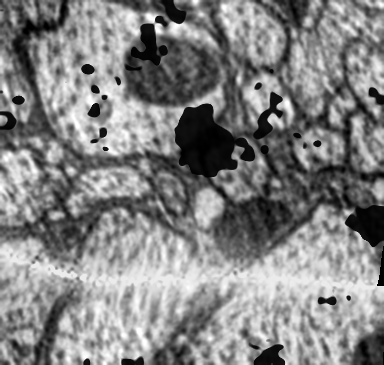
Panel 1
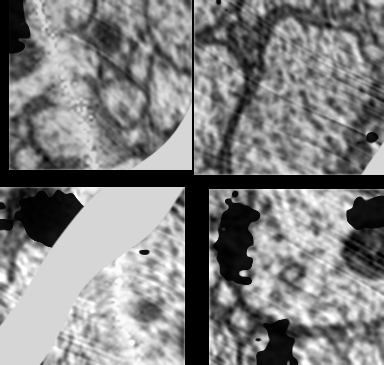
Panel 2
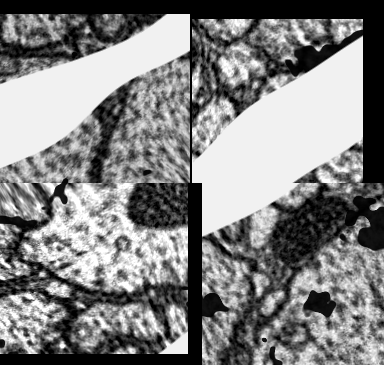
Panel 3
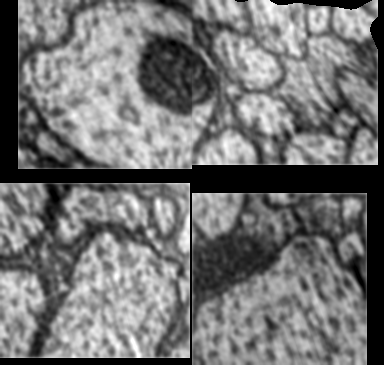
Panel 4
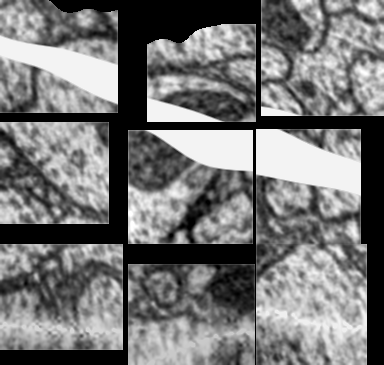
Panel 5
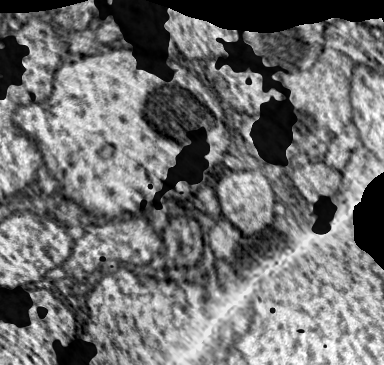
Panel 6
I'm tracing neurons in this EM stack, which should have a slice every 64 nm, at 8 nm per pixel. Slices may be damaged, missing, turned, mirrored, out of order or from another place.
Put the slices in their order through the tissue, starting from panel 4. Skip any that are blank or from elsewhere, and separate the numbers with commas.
4, 3, 1, 5, 6, 2

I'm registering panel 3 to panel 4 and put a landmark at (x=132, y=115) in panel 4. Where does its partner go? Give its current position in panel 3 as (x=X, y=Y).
(x=125, y=245)

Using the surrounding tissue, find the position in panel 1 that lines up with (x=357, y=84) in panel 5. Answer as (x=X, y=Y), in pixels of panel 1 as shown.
(x=352, y=74)

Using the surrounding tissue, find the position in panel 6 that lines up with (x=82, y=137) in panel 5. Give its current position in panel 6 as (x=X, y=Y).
(x=121, y=127)

